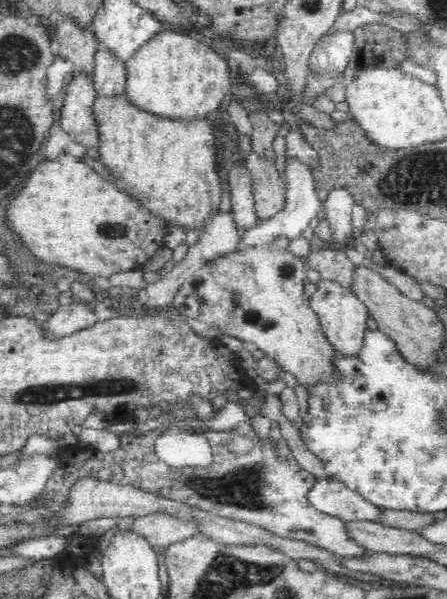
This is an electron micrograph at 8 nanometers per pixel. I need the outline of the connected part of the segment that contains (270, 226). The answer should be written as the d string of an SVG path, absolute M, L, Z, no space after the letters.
M285 155L286 157L286 202L285 207L270 218L264 221L260 221L252 228L247 229L245 234L245 242L248 242L250 246L254 246L254 242L270 242L270 240L276 240L279 237L287 237L289 240L300 236L313 218L321 216L321 200L318 198L317 186L313 177L313 171L306 163L292 158L291 155Z

